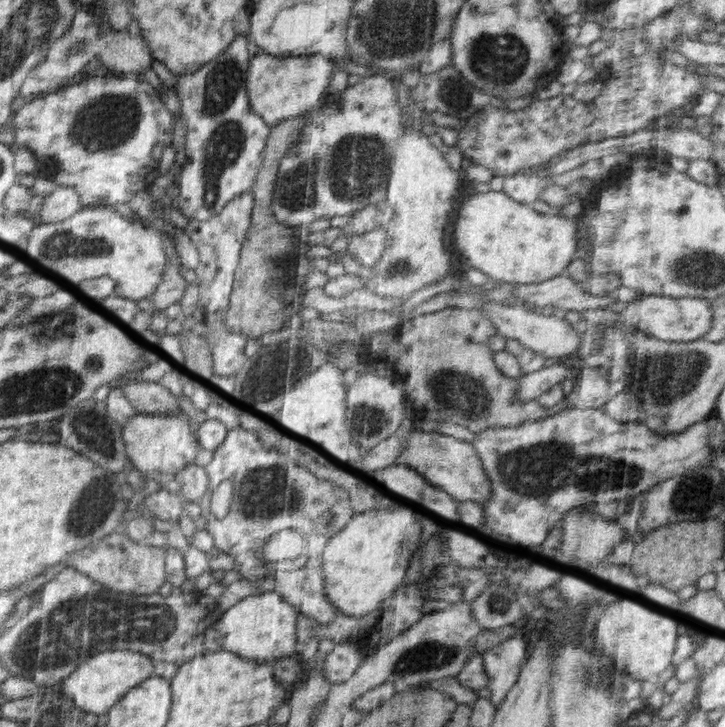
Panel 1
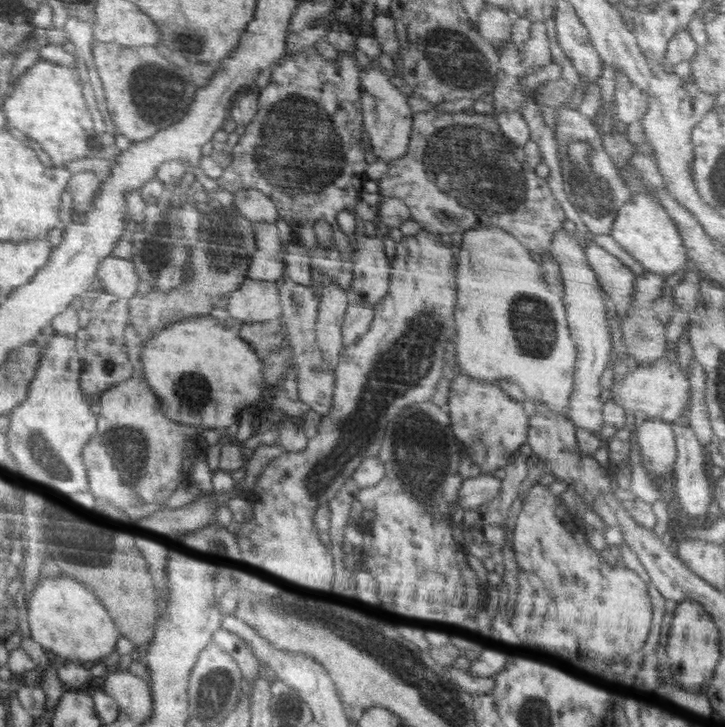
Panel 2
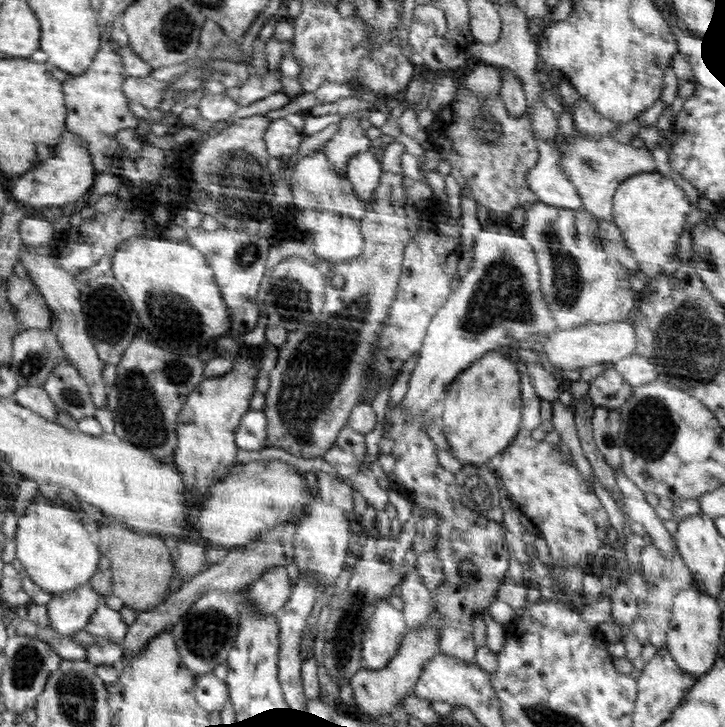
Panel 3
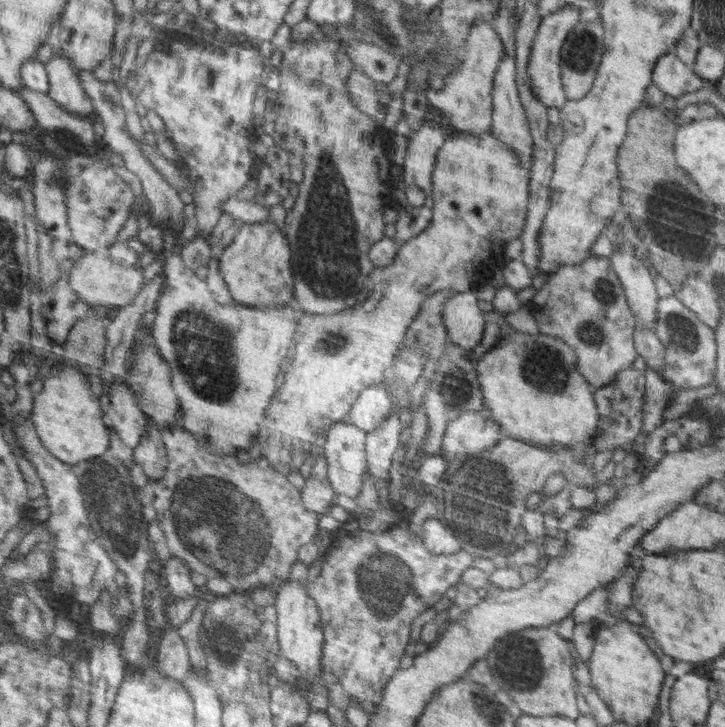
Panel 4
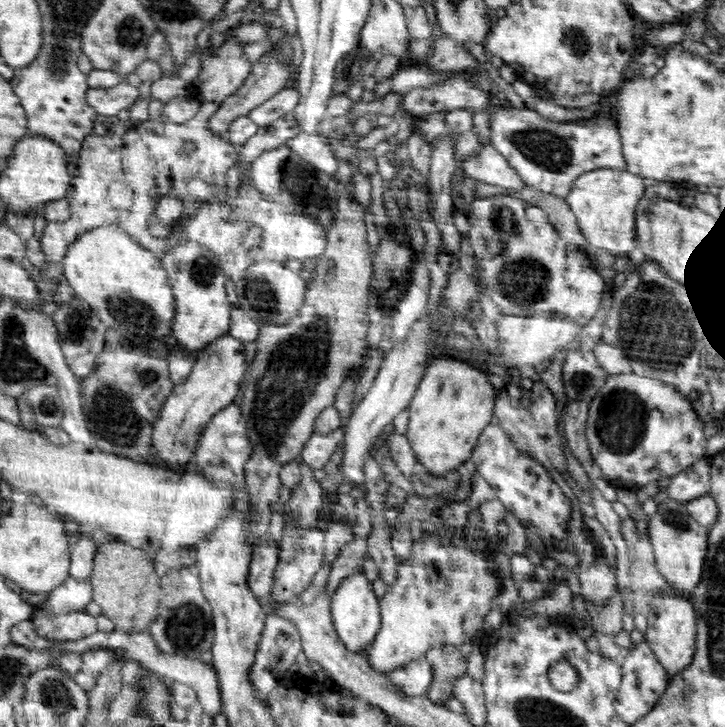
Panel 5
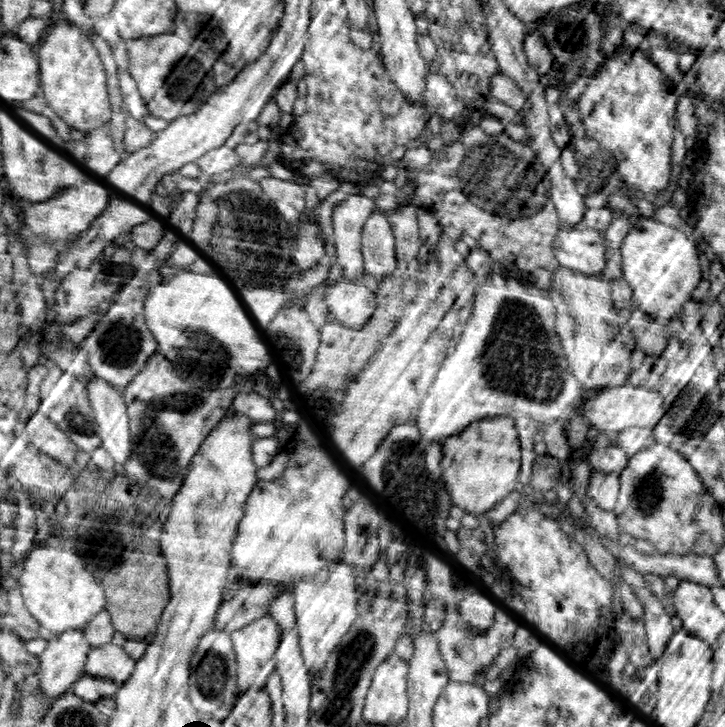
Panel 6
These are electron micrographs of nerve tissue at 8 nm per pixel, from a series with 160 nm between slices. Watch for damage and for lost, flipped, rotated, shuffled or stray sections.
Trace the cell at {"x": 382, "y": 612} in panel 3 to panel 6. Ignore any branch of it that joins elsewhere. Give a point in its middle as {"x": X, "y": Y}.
{"x": 387, "y": 703}

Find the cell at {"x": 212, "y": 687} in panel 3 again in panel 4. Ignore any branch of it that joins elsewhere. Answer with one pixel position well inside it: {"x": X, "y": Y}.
{"x": 549, "y": 0}

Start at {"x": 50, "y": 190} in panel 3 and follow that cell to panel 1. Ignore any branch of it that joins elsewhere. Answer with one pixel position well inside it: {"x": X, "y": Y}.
{"x": 263, "y": 627}

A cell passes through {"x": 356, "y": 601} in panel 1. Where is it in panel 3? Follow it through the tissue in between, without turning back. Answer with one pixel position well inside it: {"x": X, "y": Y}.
{"x": 174, "y": 293}

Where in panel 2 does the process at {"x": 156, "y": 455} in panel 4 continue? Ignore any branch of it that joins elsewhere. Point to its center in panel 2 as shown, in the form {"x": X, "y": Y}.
{"x": 590, "y": 330}

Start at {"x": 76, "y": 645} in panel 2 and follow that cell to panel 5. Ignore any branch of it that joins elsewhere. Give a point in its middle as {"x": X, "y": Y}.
{"x": 29, "y": 546}

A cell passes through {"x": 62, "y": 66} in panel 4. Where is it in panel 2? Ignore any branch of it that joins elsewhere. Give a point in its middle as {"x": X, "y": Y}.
{"x": 708, "y": 560}

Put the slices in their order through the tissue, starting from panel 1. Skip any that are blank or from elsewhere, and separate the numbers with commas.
1, 5, 3, 6, 4, 2

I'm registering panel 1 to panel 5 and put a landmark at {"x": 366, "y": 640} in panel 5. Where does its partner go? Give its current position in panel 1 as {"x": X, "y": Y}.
{"x": 721, "y": 304}

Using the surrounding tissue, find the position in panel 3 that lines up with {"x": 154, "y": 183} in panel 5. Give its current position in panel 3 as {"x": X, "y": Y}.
{"x": 194, "y": 177}

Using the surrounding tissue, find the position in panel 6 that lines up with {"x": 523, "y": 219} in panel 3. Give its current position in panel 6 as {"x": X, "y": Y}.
{"x": 530, "y": 276}

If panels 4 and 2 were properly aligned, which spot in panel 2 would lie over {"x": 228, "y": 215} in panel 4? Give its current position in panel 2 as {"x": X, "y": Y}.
{"x": 521, "y": 483}

